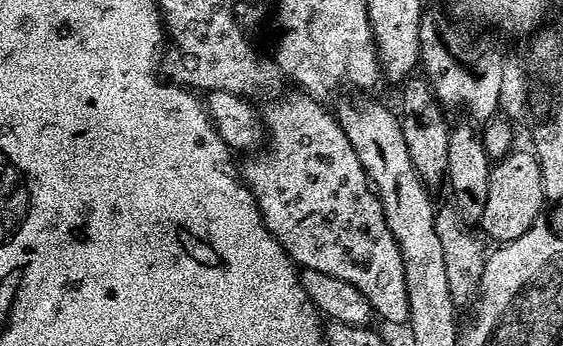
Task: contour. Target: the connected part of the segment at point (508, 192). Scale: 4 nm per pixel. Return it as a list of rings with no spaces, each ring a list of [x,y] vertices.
[[[513,150],[491,167],[488,182],[488,202],[484,202],[484,214],[480,221],[488,235],[498,244],[520,238],[532,225],[539,223],[546,191],[542,181],[542,167],[533,151]]]

